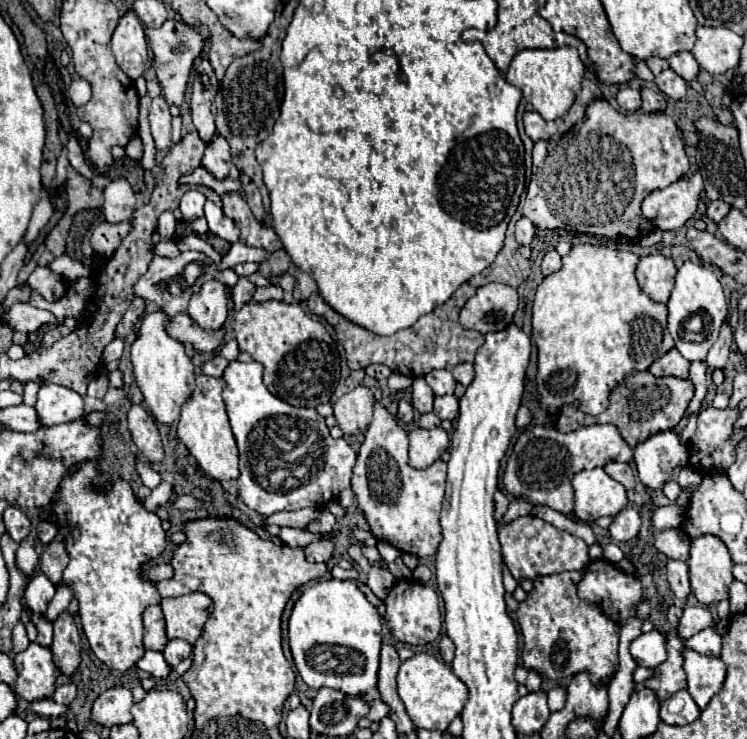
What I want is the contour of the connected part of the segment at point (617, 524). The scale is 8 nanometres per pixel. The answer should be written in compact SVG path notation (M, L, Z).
M627 506L615 516L615 522L609 526L609 534L615 542L629 542L637 538L639 528L641 528L639 510L633 506Z

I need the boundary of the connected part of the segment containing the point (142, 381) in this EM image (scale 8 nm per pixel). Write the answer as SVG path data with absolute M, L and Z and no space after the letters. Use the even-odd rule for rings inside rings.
M153 310L143 316L139 324L139 334L131 346L131 364L135 380L145 396L145 402L151 408L151 414L159 422L175 426L185 398L189 398L189 394L193 392L195 374L193 374L193 362L187 356L185 346L167 334L169 322L171 318L163 310Z

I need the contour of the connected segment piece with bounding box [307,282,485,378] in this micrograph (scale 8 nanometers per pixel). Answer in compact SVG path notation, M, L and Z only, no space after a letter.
M467 282L461 284L443 306L437 306L431 314L421 316L415 326L401 330L389 338L377 336L377 334L349 322L347 318L337 314L319 294L311 294L307 300L307 306L313 314L323 316L335 328L337 338L345 348L347 364L351 370L365 368L367 364L383 364L397 374L403 374L409 378L419 378L435 368L453 370L453 366L457 366L461 362L473 362L477 348L485 342L485 336L481 332L469 332L459 324L459 312L473 294L475 294L475 288L471 284L467 284Z

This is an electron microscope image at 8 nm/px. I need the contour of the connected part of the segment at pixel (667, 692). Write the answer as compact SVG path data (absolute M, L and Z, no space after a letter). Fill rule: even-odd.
M663 632L663 636L665 636L665 646L667 646L667 660L661 662L653 670L651 678L647 678L641 684L635 684L635 690L633 690L633 692L637 692L643 688L649 688L655 692L659 702L667 700L677 690L687 688L687 678L685 678L685 670L683 670L685 642L679 636L669 634L669 632Z

